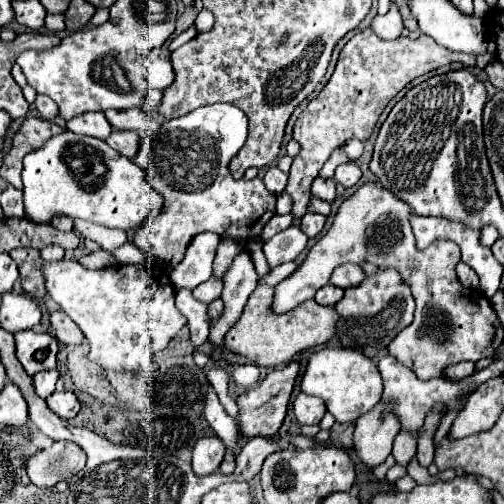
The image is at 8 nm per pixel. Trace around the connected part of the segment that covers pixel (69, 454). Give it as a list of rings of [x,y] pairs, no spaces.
[[[53,442],[25,460],[29,480],[39,488],[53,488],[61,480],[69,480],[85,464],[83,450],[73,442]]]

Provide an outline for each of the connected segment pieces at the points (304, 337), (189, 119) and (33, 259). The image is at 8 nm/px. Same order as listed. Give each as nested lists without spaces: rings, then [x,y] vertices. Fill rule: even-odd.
[[[257,286],[255,292],[249,296],[241,318],[231,326],[231,330],[223,338],[223,348],[229,350],[235,356],[241,356],[257,366],[273,368],[289,362],[297,352],[315,348],[325,344],[333,334],[335,334],[335,324],[337,316],[335,310],[329,306],[321,306],[315,300],[305,300],[305,304],[299,304],[295,310],[275,316],[269,310],[273,296],[271,286]]]
[[[211,104],[197,108],[185,116],[167,120],[155,132],[141,138],[141,146],[133,162],[145,170],[151,186],[161,192],[161,196],[165,198],[165,208],[159,218],[143,222],[143,226],[135,232],[133,244],[139,246],[145,256],[157,256],[159,260],[163,260],[165,270],[171,270],[171,266],[175,266],[183,258],[187,244],[199,232],[211,230],[219,236],[249,240],[253,236],[261,236],[263,226],[275,214],[275,196],[267,192],[263,180],[235,180],[229,172],[229,158],[235,156],[235,152],[242,148],[247,139],[248,122],[247,116],[233,104]]]
[[[28,247],[14,249],[9,254],[17,264],[25,294],[29,294],[35,300],[43,300],[45,288],[43,288],[43,276],[40,270],[43,264],[40,251]]]

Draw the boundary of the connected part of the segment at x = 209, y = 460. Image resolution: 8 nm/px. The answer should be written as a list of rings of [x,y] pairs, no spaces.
[[[213,436],[213,438],[201,438],[195,448],[193,448],[193,472],[197,476],[207,476],[207,474],[213,474],[221,460],[225,456],[225,444]]]

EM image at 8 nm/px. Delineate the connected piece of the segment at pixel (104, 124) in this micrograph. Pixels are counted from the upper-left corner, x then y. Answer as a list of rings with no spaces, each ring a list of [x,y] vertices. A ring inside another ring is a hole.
[[[87,112],[87,114],[81,114],[77,118],[71,118],[67,122],[67,130],[75,132],[75,134],[93,136],[93,138],[99,138],[99,140],[107,140],[107,136],[113,132],[105,114],[97,114],[97,112],[95,114]]]

